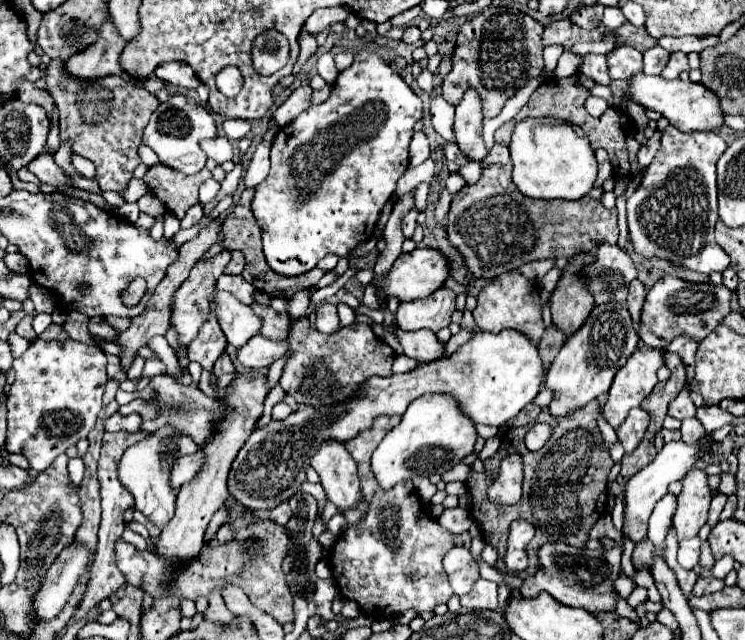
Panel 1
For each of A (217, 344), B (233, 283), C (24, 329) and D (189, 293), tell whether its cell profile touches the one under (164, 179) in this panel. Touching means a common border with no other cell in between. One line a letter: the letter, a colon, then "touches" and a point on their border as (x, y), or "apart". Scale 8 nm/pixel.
A: apart
B: apart
C: apart
D: apart

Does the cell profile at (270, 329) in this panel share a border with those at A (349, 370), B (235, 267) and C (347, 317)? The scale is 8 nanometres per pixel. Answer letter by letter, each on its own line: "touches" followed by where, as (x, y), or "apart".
A: touches (288, 327)
B: apart
C: apart

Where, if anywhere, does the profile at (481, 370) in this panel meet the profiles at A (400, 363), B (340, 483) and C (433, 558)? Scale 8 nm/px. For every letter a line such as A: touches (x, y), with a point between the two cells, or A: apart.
A: touches (408, 371)
B: touches (321, 444)
C: touches (372, 426)

